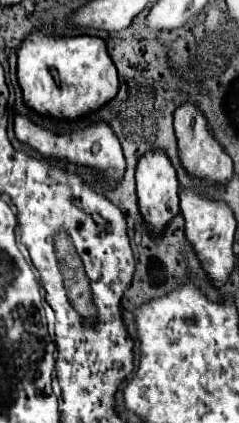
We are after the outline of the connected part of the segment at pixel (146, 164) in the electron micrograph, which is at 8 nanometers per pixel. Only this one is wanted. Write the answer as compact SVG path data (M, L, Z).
M152 148L140 156L138 166L136 166L136 188L138 188L140 212L150 226L150 232L154 236L158 236L164 230L164 226L180 212L180 208L178 208L178 178L176 178L176 170L174 170L168 154L164 154L158 148Z

